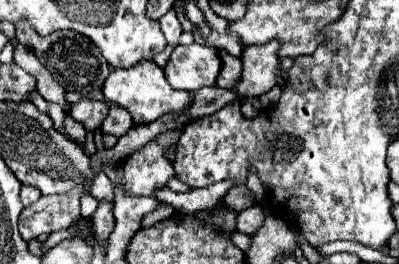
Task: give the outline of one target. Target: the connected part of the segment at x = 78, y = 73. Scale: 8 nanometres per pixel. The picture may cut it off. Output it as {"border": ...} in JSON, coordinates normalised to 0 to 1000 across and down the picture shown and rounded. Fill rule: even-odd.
{"border":[[[65,80],[40,87],[40,148],[50,170],[80,186],[80,201],[115,246],[130,254],[130,284],[165,345],[190,345],[206,360],[221,360],[236,337],[251,337],[261,322],[261,299],[276,277],[276,239],[256,216],[256,201],[241,186],[241,170],[185,117],[140,117],[120,140],[100,140]]]}

